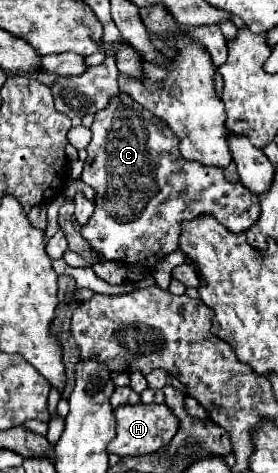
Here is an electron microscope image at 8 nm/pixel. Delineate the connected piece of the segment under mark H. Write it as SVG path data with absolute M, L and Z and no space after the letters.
M135 404L135 406L121 406L115 410L117 418L117 436L109 444L109 452L117 456L141 456L153 454L159 448L167 446L179 430L179 418L171 412L167 404Z

